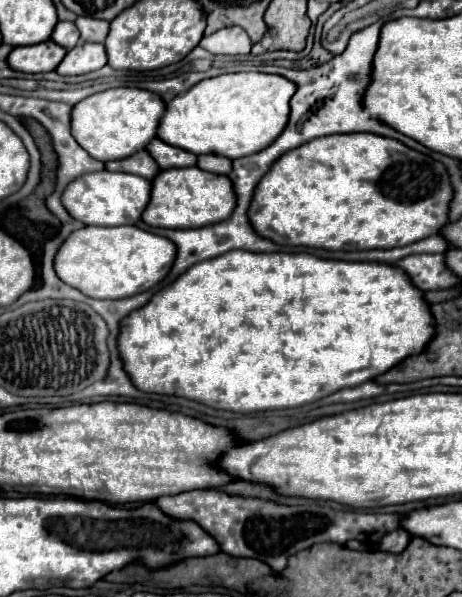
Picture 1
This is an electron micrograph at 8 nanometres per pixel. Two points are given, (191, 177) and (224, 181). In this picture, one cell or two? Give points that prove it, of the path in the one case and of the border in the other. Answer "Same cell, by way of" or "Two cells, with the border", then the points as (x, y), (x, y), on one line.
Same cell, by way of (200, 191), (211, 188)

